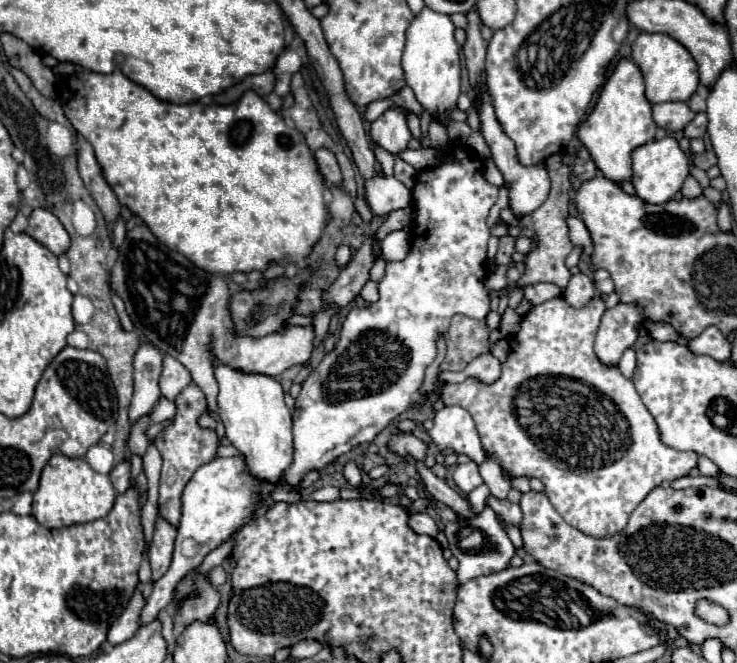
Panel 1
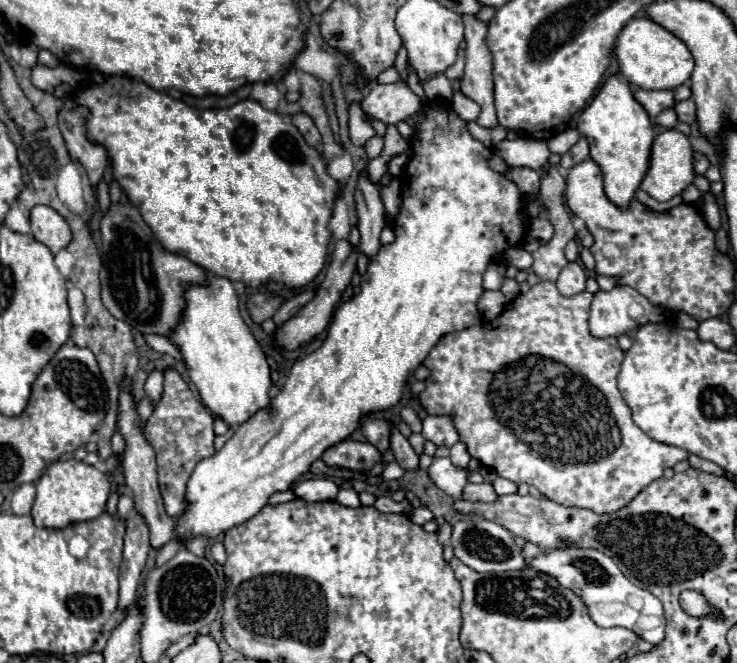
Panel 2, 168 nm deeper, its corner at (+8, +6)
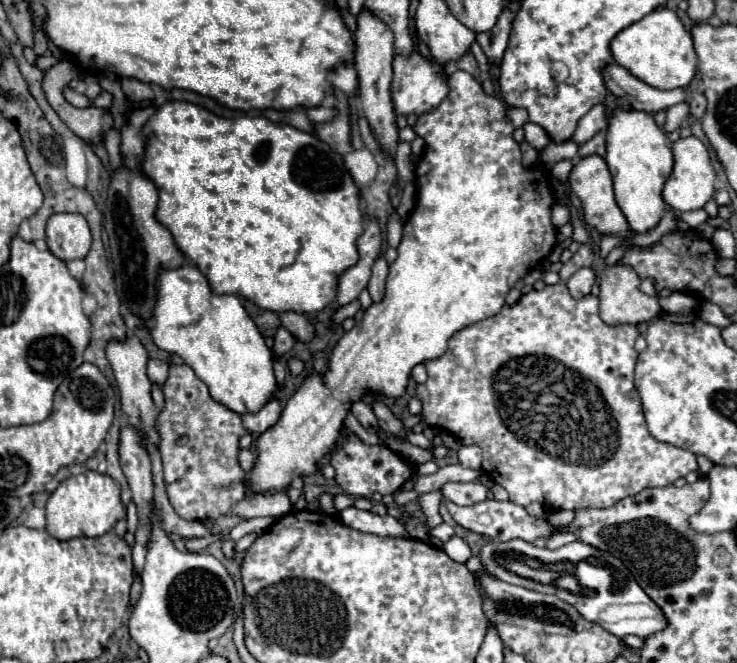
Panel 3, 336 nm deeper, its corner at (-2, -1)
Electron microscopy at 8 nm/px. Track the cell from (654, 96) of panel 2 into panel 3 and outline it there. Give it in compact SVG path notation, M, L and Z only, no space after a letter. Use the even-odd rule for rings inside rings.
M608 63L602 71L602 77L604 77L606 89L616 97L628 99L632 109L636 111L656 113L686 101L686 93L682 89L670 89L670 91L654 89L644 81L636 79L628 69L624 69L618 63Z

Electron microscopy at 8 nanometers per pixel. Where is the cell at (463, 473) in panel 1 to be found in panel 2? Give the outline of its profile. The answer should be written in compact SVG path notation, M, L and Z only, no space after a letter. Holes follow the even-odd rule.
M458 442L458 444L454 444L454 446L450 448L450 460L452 460L452 464L454 464L456 468L466 468L466 466L468 466L470 454L468 454L468 450L466 450L466 446L464 446L462 442Z

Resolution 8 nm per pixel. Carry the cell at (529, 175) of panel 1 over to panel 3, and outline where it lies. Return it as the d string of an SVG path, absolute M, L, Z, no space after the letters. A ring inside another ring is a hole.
M504 7L494 29L476 35L476 41L480 43L480 47L484 49L486 57L492 63L502 61L502 55L504 55L504 49L506 49L506 43L508 43L508 35L510 35L510 29L512 29L512 21L514 21L514 13L508 7Z

